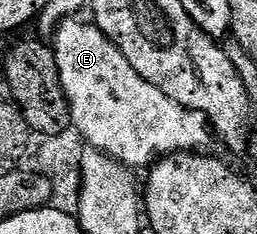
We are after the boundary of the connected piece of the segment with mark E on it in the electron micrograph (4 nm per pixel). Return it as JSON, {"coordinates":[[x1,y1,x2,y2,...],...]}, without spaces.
{"coordinates":[[80,19,64,20,54,29,52,55,69,123,83,141,131,170,145,169,171,152,209,149,206,147,212,141,212,132,206,117,181,108,156,86,140,78,97,24,85,24]]}

